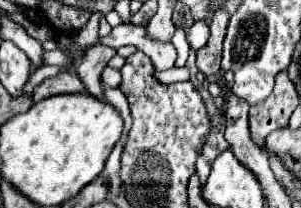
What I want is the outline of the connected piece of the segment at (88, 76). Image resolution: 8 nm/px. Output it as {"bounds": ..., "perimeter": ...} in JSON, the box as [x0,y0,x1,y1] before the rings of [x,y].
{"bounds":[77,43,115,99],"perimeter":[[[97,43],[93,47],[85,49],[85,55],[81,63],[77,65],[77,73],[81,79],[85,79],[85,89],[87,93],[101,97],[103,99],[103,87],[101,87],[101,71],[107,67],[107,61],[115,55],[115,49]]]}

